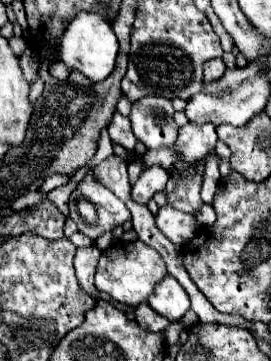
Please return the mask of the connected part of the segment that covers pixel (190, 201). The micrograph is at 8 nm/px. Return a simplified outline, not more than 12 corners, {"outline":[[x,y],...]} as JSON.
{"outline":[[199,160],[179,182],[167,182],[167,200],[177,210],[195,214],[203,164]]}

